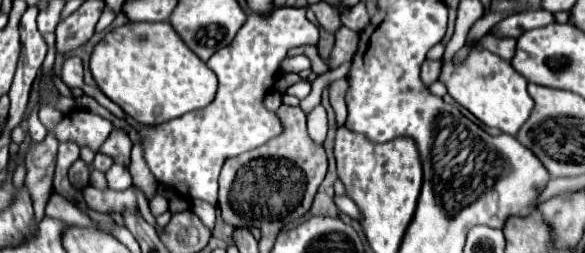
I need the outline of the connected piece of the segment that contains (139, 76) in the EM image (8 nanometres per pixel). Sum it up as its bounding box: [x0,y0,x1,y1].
[90,22,216,124]

